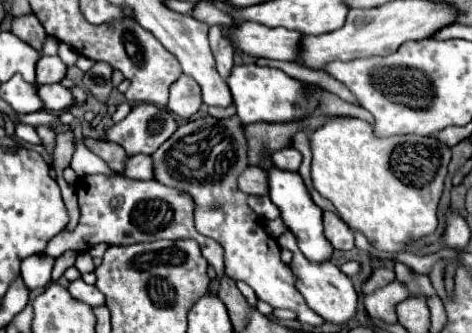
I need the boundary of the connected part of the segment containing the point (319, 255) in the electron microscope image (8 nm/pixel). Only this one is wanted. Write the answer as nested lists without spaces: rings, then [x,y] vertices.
[[[263,150],[263,164],[261,168],[267,172],[267,184],[269,184],[269,198],[271,202],[279,208],[281,212],[281,220],[285,222],[285,226],[293,232],[293,236],[297,238],[299,250],[313,262],[321,262],[321,260],[329,260],[333,254],[333,246],[329,244],[329,240],[325,240],[323,236],[323,228],[321,228],[321,208],[311,200],[303,178],[297,172],[285,172],[273,166],[271,162],[271,154],[267,150]]]

